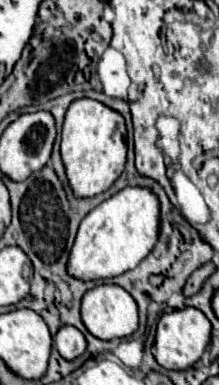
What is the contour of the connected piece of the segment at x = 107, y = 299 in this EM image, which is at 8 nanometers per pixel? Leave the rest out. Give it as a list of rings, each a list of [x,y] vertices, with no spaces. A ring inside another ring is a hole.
[[[100,284],[82,298],[82,322],[100,340],[124,338],[138,330],[138,306],[118,284]]]

